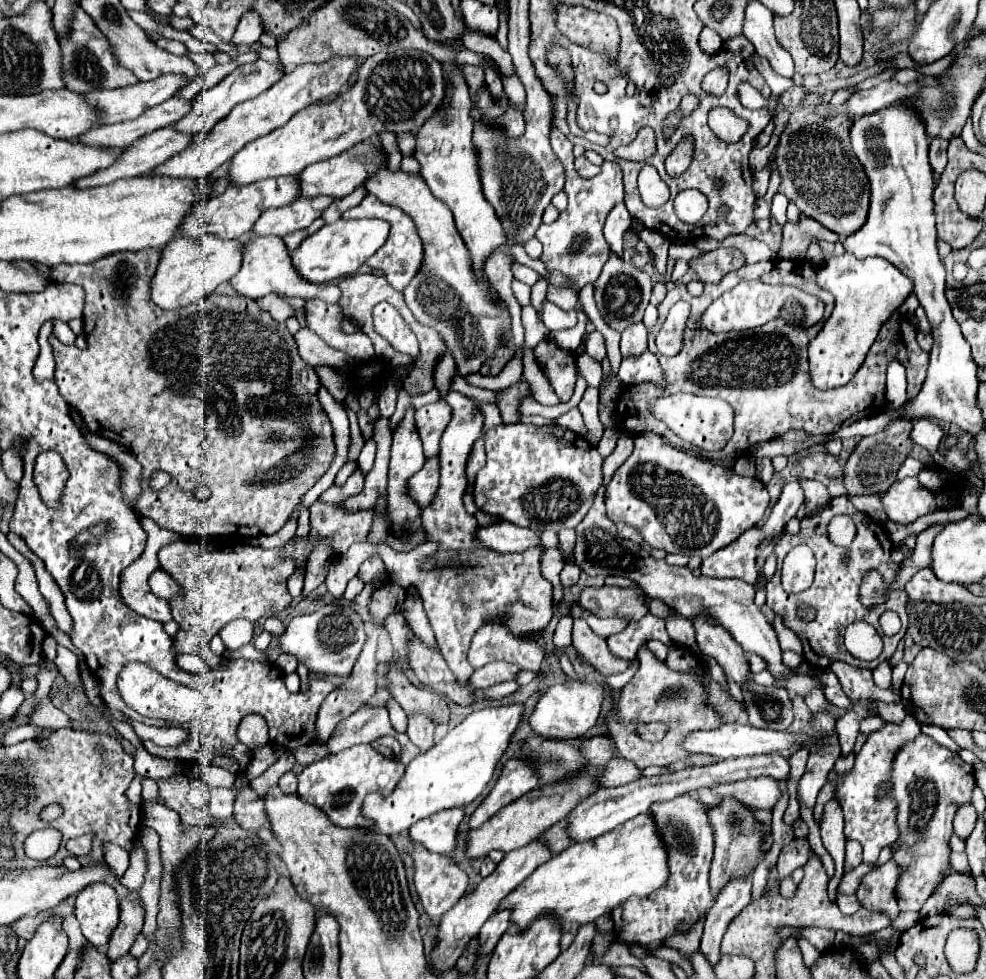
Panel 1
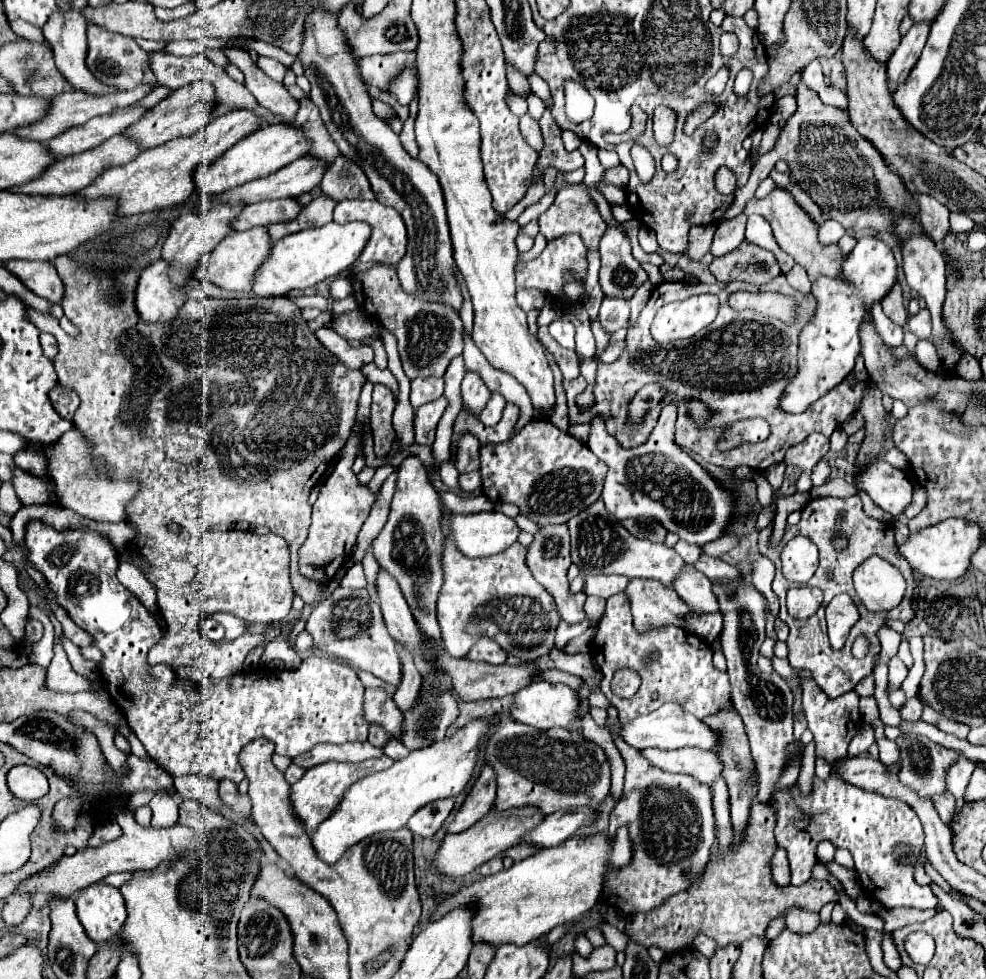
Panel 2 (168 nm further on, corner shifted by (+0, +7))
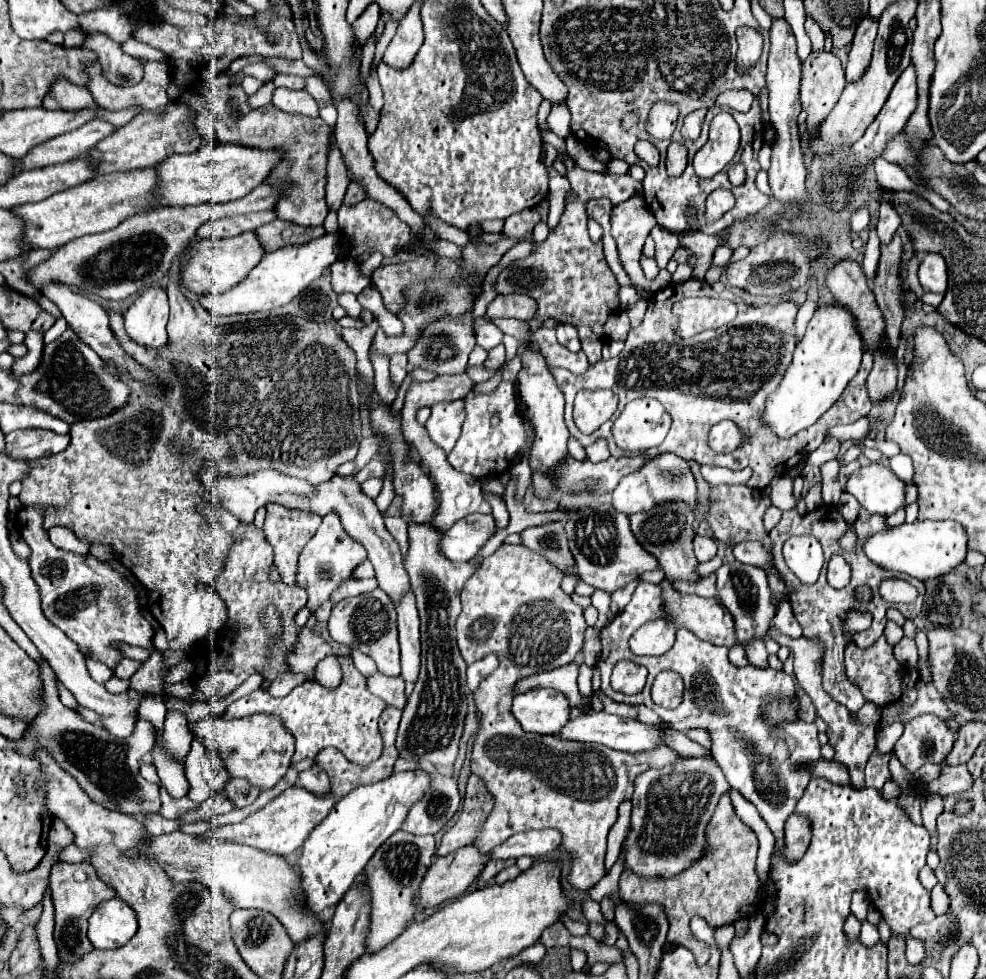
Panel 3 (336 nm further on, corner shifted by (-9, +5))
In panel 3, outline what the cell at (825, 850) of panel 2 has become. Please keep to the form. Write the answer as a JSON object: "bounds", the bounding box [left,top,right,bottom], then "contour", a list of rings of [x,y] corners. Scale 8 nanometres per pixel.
{"bounds":[860,922,880,948],"contour":[[[862,922],[862,932],[860,932],[860,940],[862,944],[866,944],[866,948],[872,948],[874,944],[880,942],[880,936],[878,936],[878,930],[874,926],[870,926],[868,922]]]}

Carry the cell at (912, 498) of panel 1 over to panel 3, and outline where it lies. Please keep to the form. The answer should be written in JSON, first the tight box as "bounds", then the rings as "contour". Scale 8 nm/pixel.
{"bounds":[846,464,906,516],"contour":[[[870,464],[856,470],[848,482],[846,492],[852,494],[870,514],[890,516],[904,506],[906,484],[886,466]]]}

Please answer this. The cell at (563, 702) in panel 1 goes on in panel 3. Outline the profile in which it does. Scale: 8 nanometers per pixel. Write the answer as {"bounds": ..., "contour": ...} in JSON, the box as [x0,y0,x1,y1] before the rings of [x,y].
{"bounds":[510,688,570,734],"contour":[[[536,688],[524,694],[514,694],[510,712],[526,732],[558,734],[570,720],[570,704],[558,692],[550,688]]]}

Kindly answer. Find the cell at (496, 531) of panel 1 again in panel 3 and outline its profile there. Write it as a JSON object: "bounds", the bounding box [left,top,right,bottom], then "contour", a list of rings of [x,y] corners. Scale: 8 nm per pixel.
{"bounds":[440,514,494,562],"contour":[[[470,514],[458,520],[440,540],[442,556],[452,562],[468,562],[492,538],[494,518],[486,514]]]}

